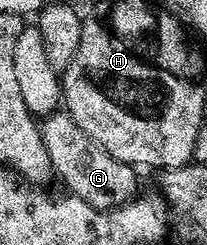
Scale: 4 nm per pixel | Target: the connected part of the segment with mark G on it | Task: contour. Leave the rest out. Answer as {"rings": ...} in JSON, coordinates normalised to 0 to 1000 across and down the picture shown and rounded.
{"rings":[[[266,449],[217,478],[193,506],[203,531],[203,563],[213,571],[213,612],[232,612],[232,645],[242,649],[242,682],[266,722],[319,747],[314,780],[348,800],[377,800],[406,824],[425,824],[425,841],[527,857],[565,849],[575,833],[604,833],[614,816],[647,812],[657,771],[647,771],[647,702],[652,673],[604,669],[560,645],[541,645],[541,629],[522,629],[522,612],[502,612],[464,580],[444,580],[444,563],[425,563],[425,547],[406,547],[406,531],[386,531],[386,514],[367,514],[367,498],[314,449]]]}

